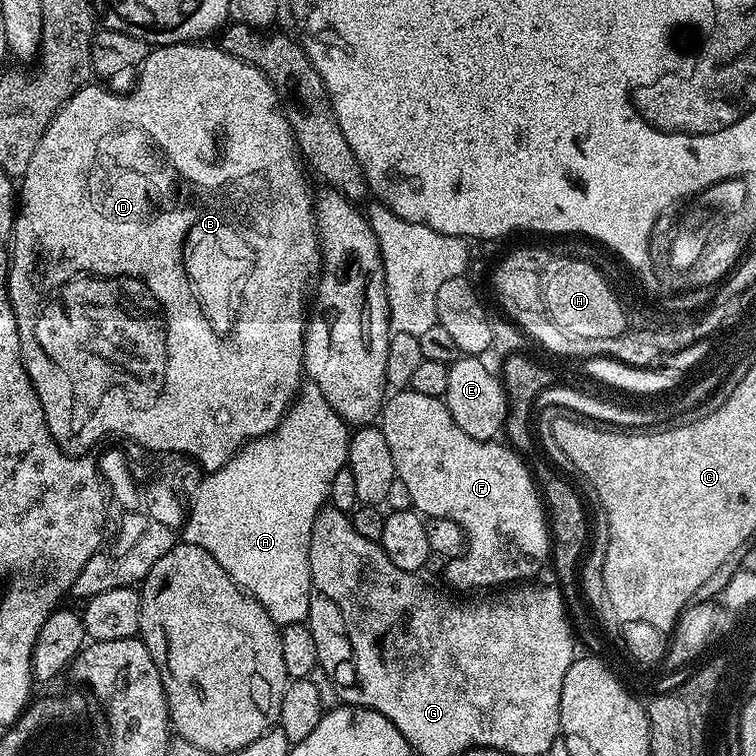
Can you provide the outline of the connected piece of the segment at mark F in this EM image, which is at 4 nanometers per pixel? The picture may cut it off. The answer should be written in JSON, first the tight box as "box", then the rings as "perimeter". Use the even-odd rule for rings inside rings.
{"box":[378,390,550,594],"perimeter":[[[396,390],[385,399],[384,406],[380,410],[378,417],[378,427],[381,434],[386,438],[386,446],[390,446],[390,458],[394,458],[396,467],[396,478],[404,483],[406,490],[410,490],[412,499],[412,508],[423,514],[425,517],[437,516],[438,518],[450,518],[450,522],[458,522],[458,526],[464,531],[466,547],[463,556],[456,557],[455,560],[449,560],[443,565],[444,576],[448,579],[447,587],[461,588],[461,593],[468,594],[471,588],[480,588],[476,590],[496,590],[501,586],[512,586],[517,582],[528,582],[532,575],[539,570],[550,556],[550,529],[548,526],[548,517],[546,515],[546,505],[542,499],[542,493],[538,487],[537,481],[528,473],[528,468],[524,465],[525,457],[520,452],[513,450],[507,443],[497,442],[496,440],[479,440],[470,438],[458,422],[450,414],[450,410],[445,406],[443,399],[439,396],[430,394],[418,394],[411,390]]]}

